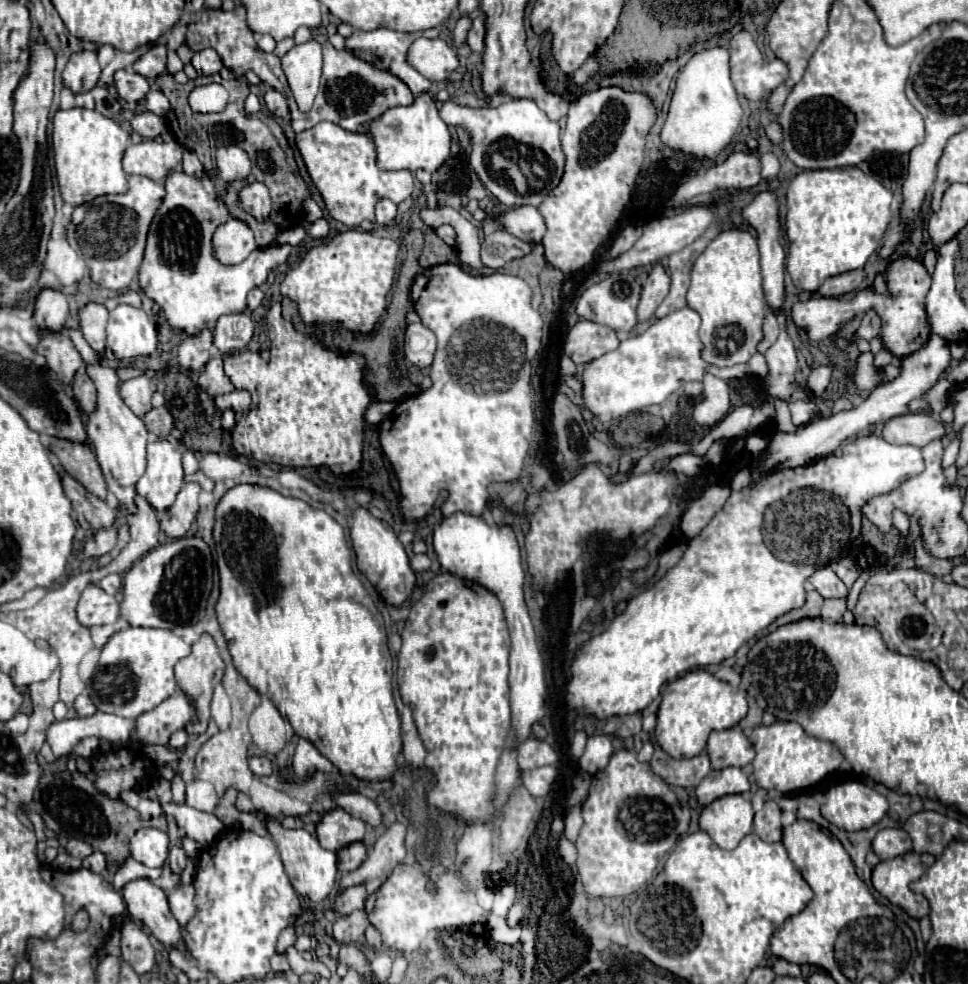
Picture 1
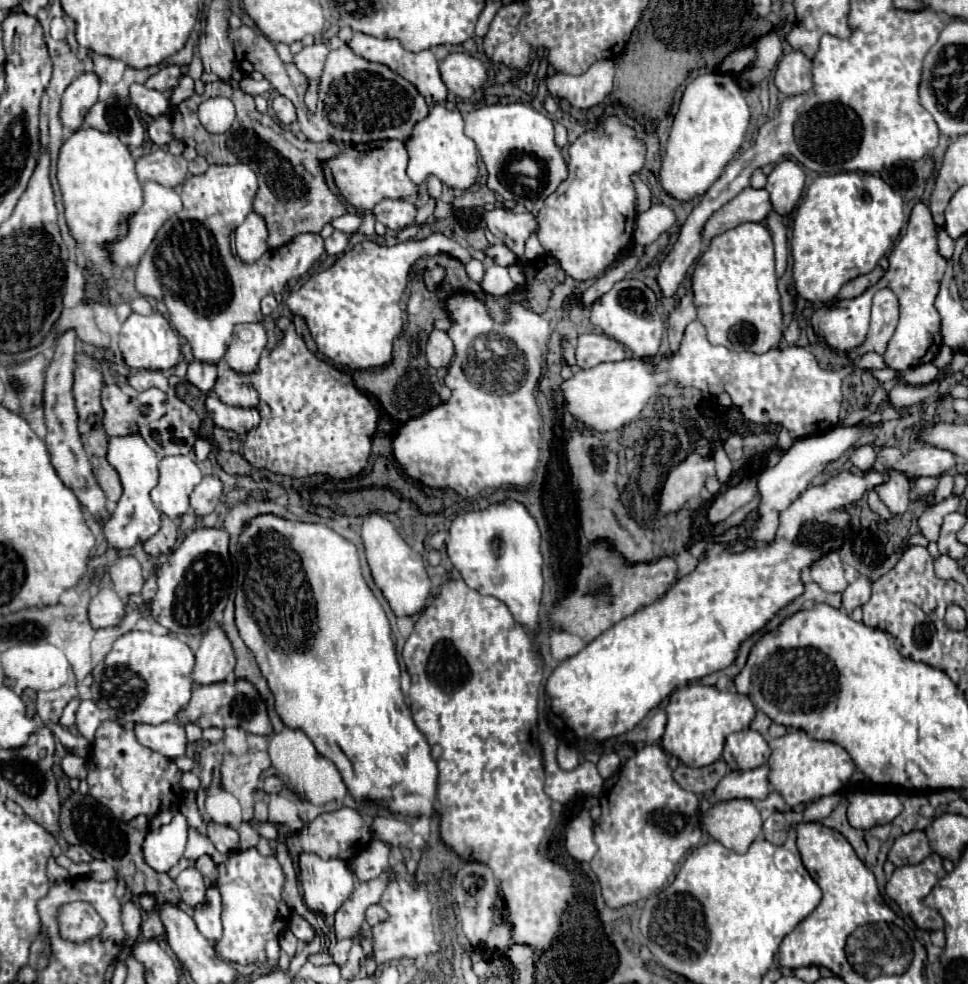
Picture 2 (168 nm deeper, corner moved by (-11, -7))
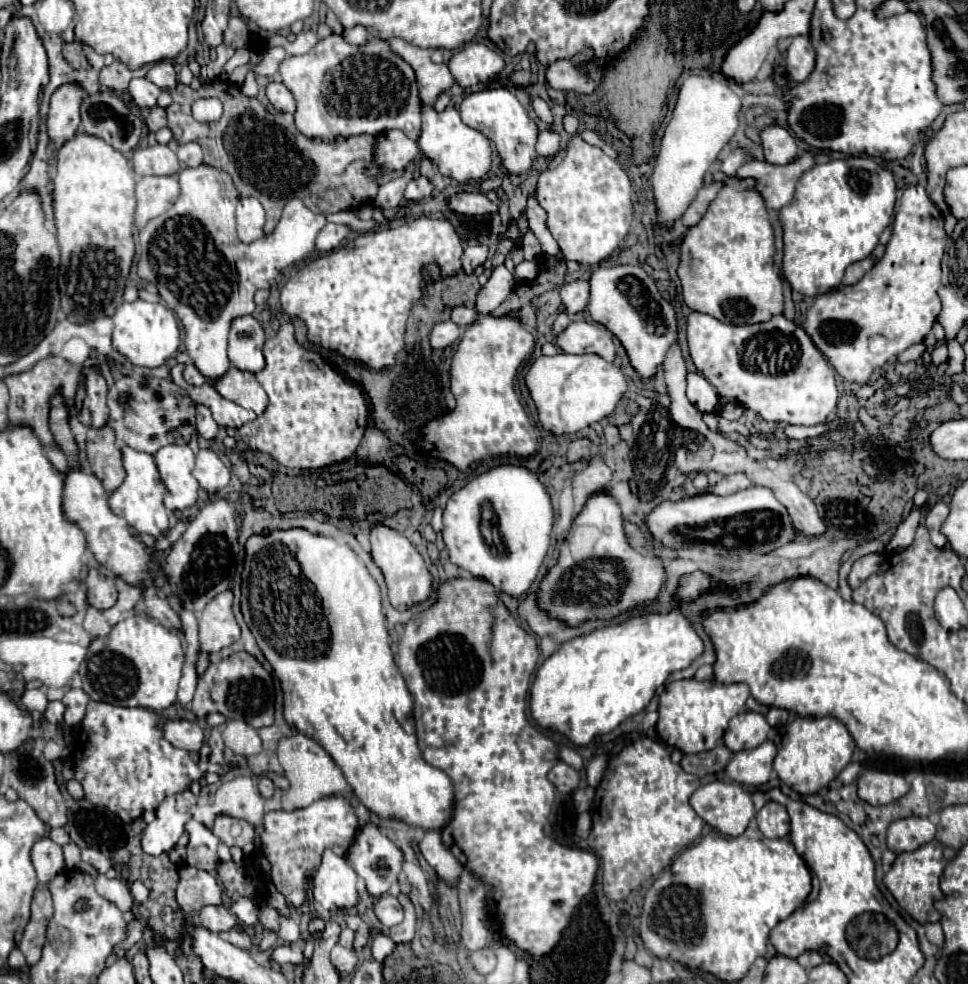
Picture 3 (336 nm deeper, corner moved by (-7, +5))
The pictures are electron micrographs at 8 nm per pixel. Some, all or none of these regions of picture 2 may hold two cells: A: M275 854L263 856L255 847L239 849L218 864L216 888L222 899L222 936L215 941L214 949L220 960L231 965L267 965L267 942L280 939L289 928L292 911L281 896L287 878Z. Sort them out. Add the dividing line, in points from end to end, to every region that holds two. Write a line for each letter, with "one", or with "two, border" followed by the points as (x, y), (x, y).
A: one

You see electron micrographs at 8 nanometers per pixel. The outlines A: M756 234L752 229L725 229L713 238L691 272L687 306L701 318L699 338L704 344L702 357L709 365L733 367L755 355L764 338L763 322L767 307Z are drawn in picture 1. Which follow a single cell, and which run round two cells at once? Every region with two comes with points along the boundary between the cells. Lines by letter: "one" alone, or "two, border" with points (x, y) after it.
A: one

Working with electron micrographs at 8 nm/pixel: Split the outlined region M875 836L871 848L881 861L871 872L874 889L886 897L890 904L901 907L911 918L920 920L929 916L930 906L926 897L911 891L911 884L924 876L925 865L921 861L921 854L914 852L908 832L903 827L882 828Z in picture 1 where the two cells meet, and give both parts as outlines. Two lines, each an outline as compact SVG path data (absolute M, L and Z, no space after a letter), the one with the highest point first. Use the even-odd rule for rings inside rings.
M903 827L882 828L875 836L871 848L881 860L893 859L913 851L912 838Z
M914 852L881 860L872 870L874 889L890 904L901 907L909 917L920 920L929 916L929 902L922 894L911 891L911 884L924 876L921 854Z

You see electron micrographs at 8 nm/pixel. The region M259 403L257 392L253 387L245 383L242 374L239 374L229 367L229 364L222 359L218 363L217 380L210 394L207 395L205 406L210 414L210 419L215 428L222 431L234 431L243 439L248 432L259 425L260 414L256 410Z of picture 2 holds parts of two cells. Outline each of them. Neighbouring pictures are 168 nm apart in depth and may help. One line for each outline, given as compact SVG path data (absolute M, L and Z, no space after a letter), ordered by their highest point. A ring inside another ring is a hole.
M225 359L218 363L217 380L211 393L228 406L256 408L259 403L254 388L246 384L242 374L229 367Z
M213 393L207 395L205 406L215 428L219 429L221 426L223 432L234 431L241 439L260 422L260 414L256 408L228 406Z

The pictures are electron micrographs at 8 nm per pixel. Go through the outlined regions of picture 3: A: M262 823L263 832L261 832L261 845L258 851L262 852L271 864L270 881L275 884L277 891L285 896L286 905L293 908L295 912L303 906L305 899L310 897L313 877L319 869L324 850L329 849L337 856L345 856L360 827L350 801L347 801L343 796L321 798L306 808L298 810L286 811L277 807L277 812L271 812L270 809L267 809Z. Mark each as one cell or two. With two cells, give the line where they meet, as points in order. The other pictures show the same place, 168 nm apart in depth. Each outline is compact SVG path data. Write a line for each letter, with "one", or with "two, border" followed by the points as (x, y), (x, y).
A: one

